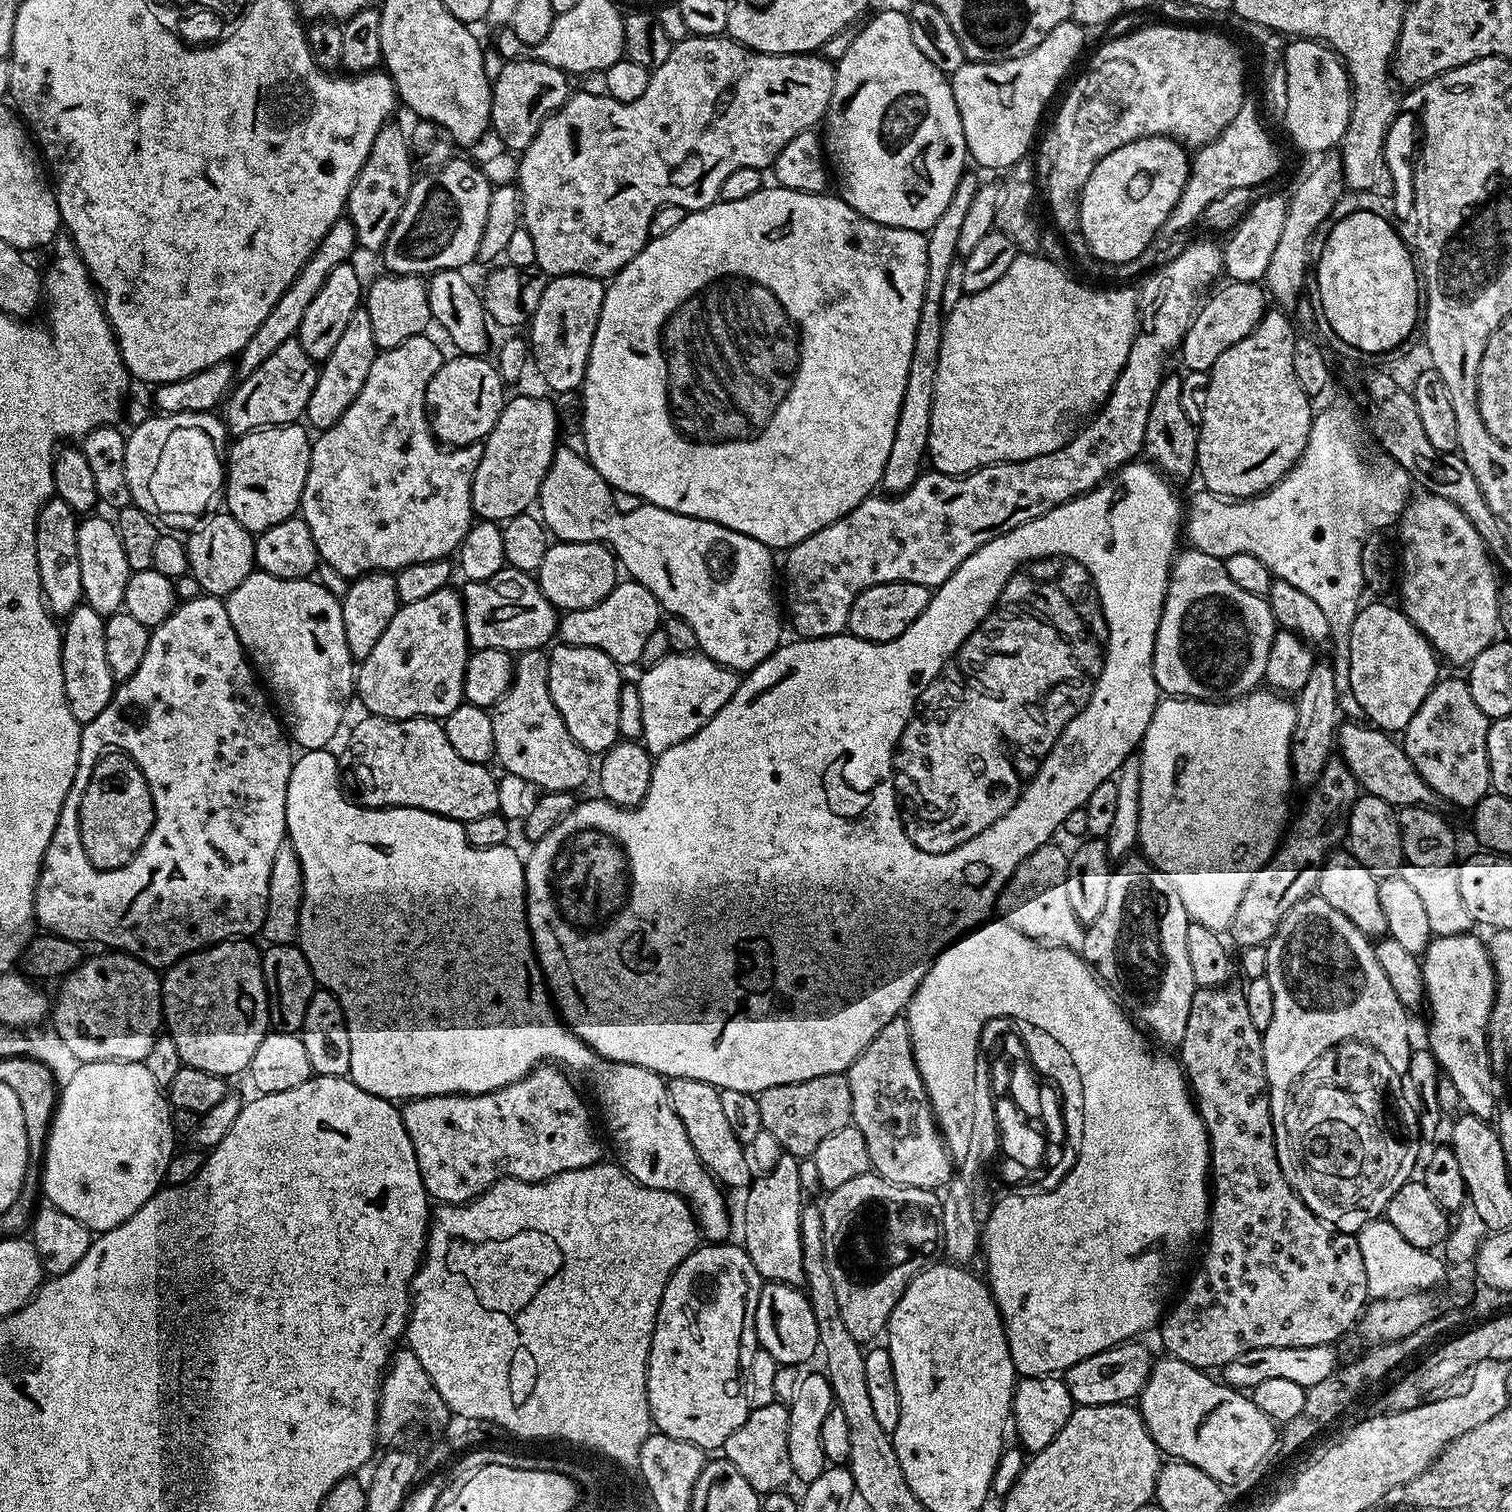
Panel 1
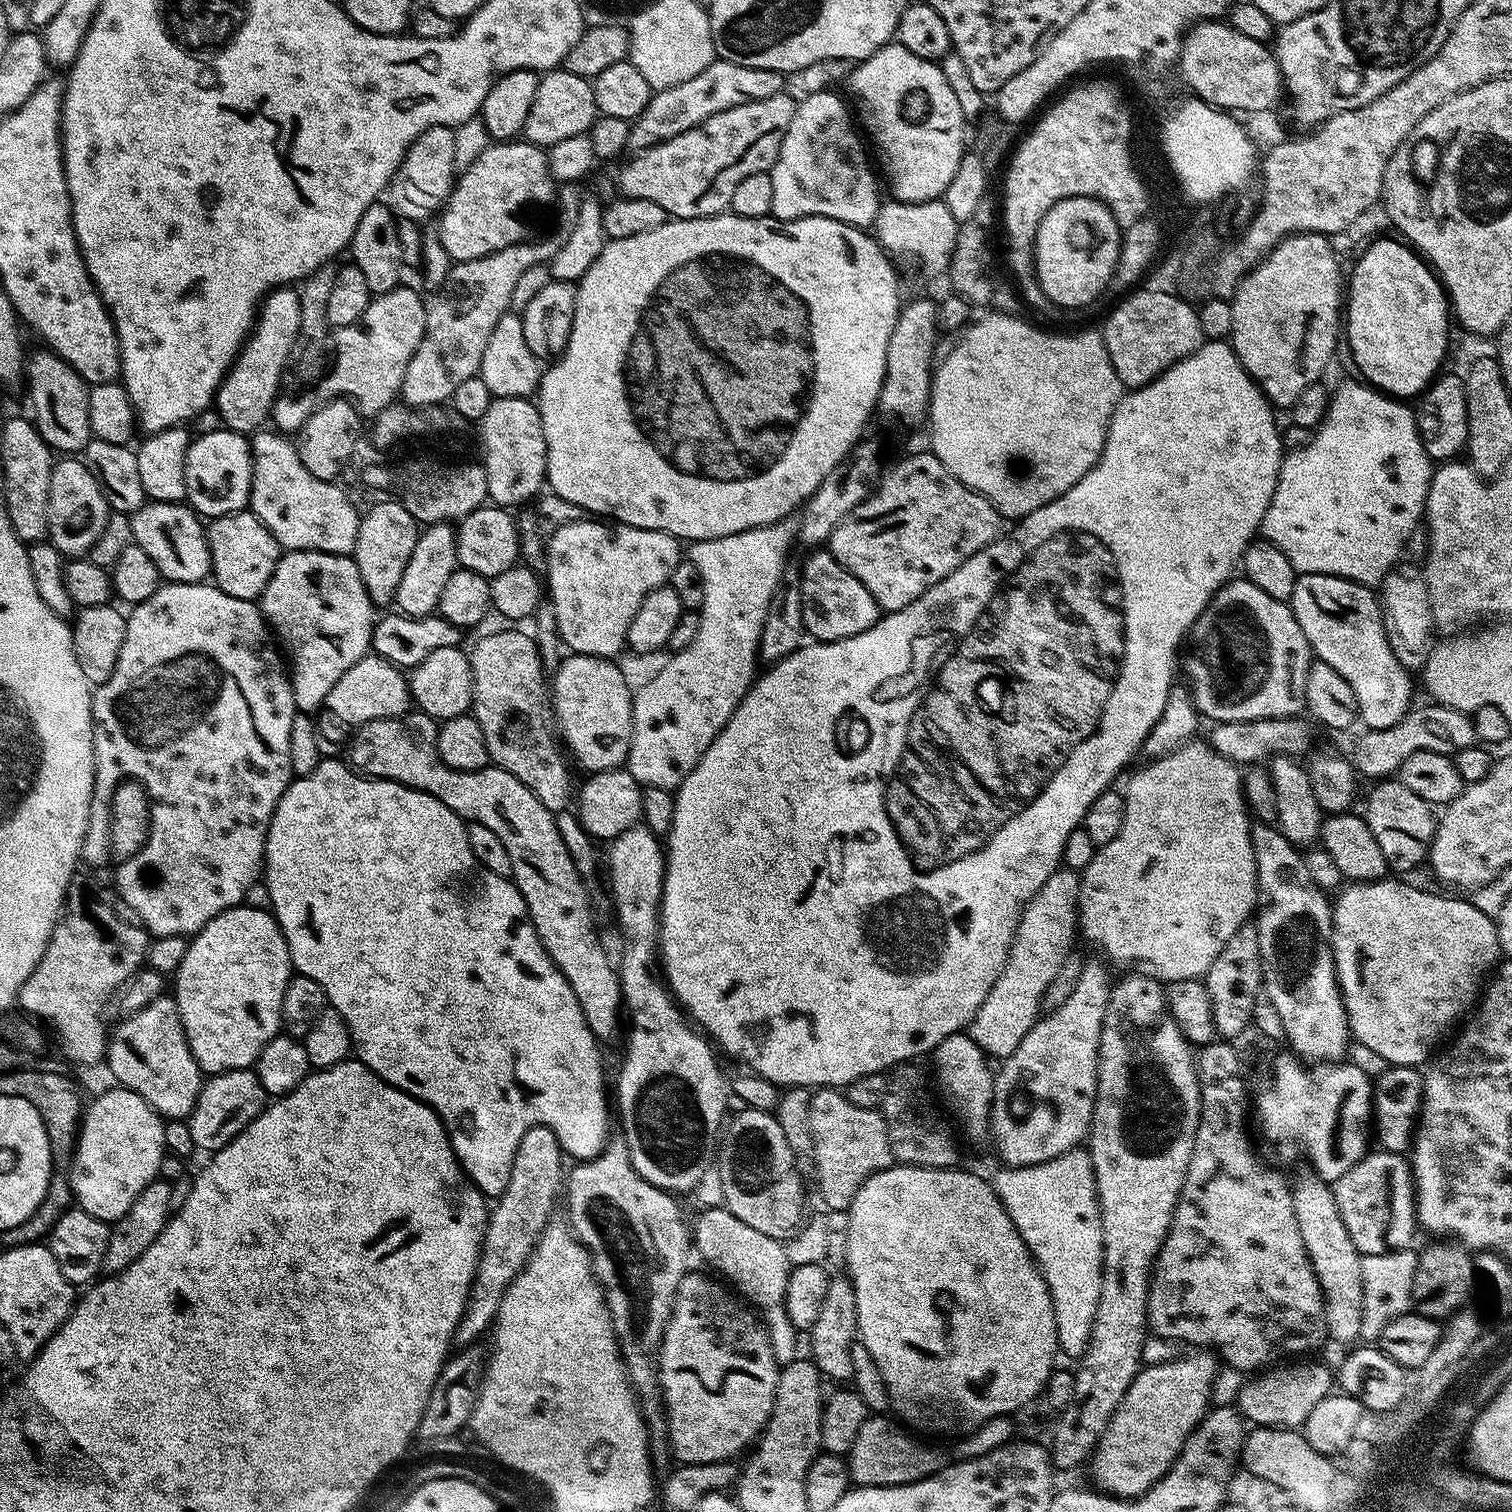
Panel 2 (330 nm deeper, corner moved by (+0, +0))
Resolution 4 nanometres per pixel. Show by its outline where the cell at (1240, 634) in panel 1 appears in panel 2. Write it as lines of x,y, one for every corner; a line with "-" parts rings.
1233,578
1227,584
1223,584
1212,596
1212,601
1202,610
1190,629
1190,641
1192,645
1188,648
1188,653
1183,653
1182,664
1184,660
1184,676
1186,687
1192,693
1192,701
1201,717
1208,722
1246,722
1247,720
1277,720
1287,716
1300,716
1305,711
1306,702
1306,674
1310,670
1314,659
1312,648
1308,645
1306,634
1302,634
1302,626
1294,618
1291,607
1285,601
1278,598
1270,598
1263,590
1258,590
1250,581
1243,578

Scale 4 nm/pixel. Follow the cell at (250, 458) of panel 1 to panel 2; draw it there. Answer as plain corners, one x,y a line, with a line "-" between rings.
216,426
213,432
202,433
197,440
195,437
188,446
184,477
187,503
201,517
215,518
245,511
252,499
252,446
249,437
243,432
232,432
223,426

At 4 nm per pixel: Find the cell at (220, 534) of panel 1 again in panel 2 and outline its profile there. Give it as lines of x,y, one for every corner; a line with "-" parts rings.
153,500
131,513
132,539
158,566
161,577
174,584
198,584
212,574
212,559
208,549
208,533
201,517
187,503
171,504

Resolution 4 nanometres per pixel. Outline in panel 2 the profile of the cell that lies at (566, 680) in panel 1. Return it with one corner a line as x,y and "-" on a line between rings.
568,654
560,661
550,680
550,696
556,699
556,716
564,731
563,743
568,743
567,751
576,755
576,760
589,773
605,772
607,768
619,768
628,759
632,741
632,697
633,689
628,689
628,680
622,669
611,659
603,656
577,656

